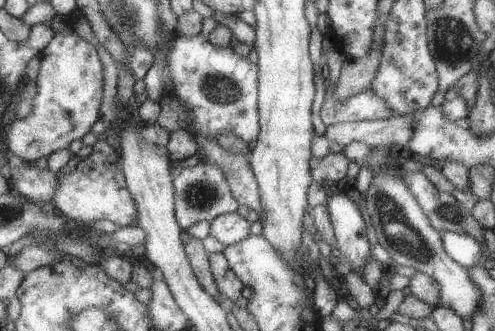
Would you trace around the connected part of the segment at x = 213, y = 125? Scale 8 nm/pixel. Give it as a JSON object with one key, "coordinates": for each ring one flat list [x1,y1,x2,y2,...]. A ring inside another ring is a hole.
{"coordinates":[[204,33,196,37,178,35,176,49,170,55,170,64,169,73,174,81,174,93,178,99,184,101,184,105,194,115,194,125,202,135,217,139,222,133,232,131,240,134,240,137,247,142,259,139,262,125,258,125,258,77,260,77,258,64,254,65,250,63,250,59,240,57,240,53,236,53,233,47,224,49,214,45]]}

